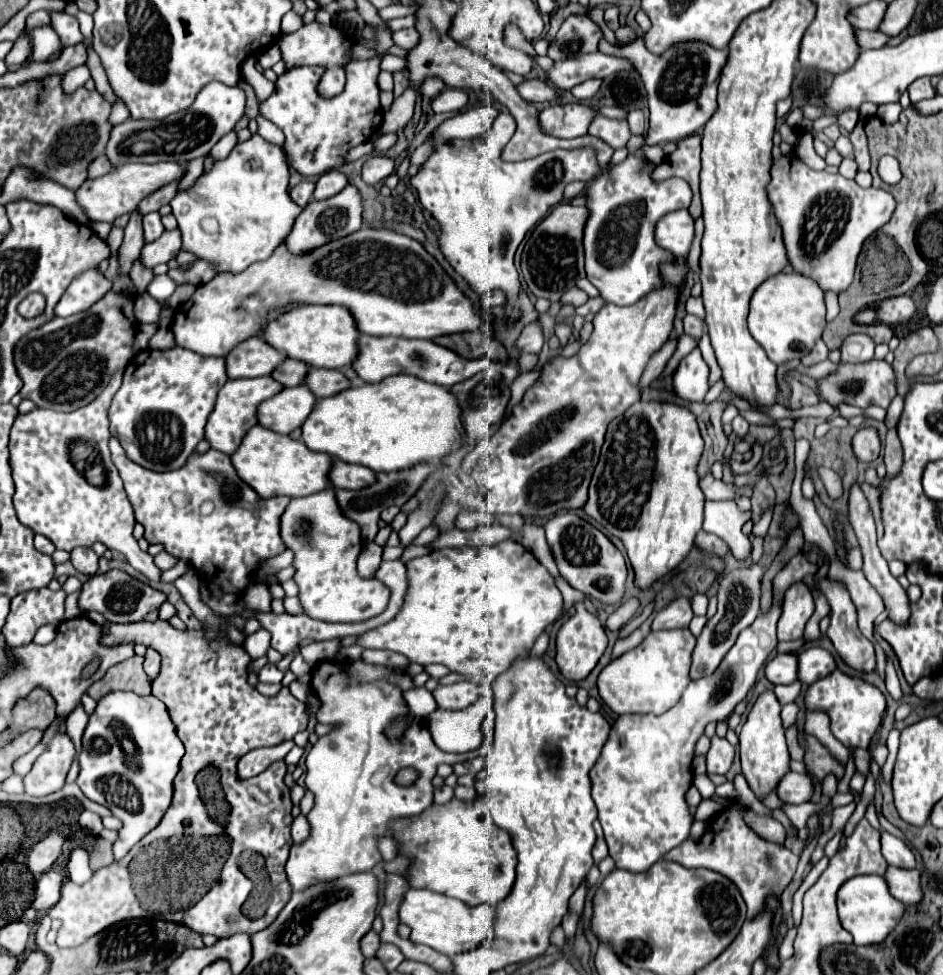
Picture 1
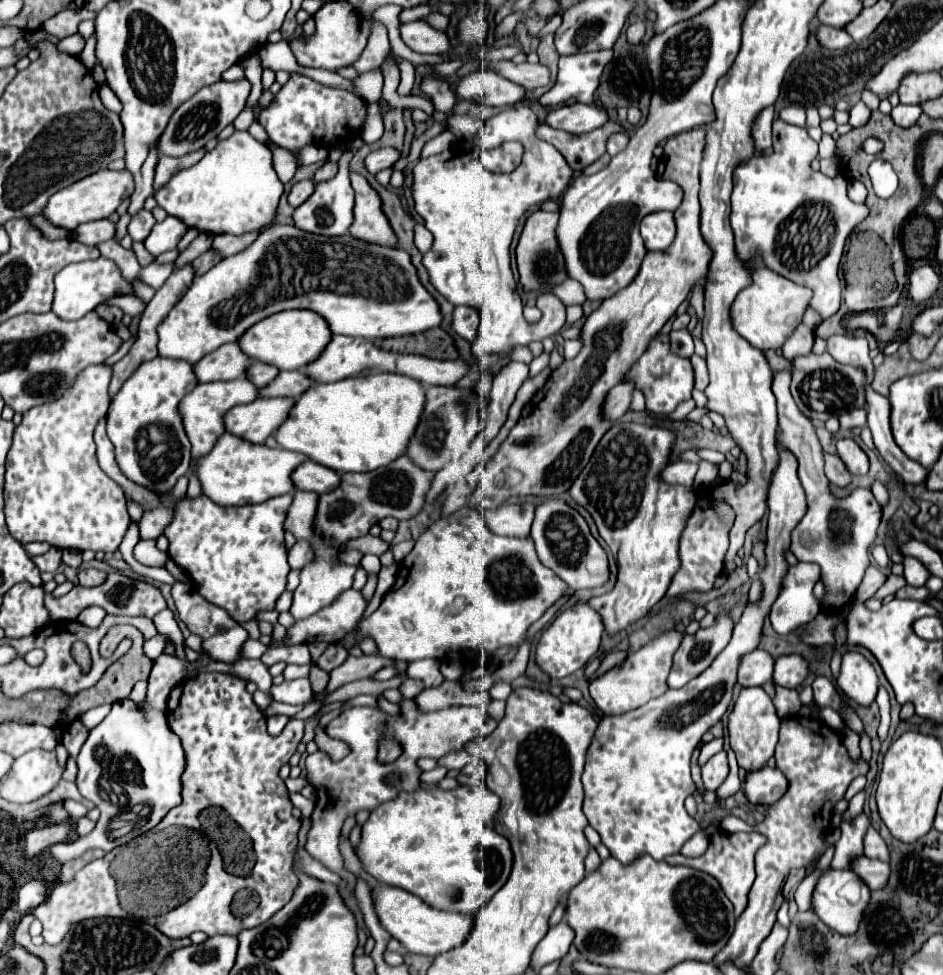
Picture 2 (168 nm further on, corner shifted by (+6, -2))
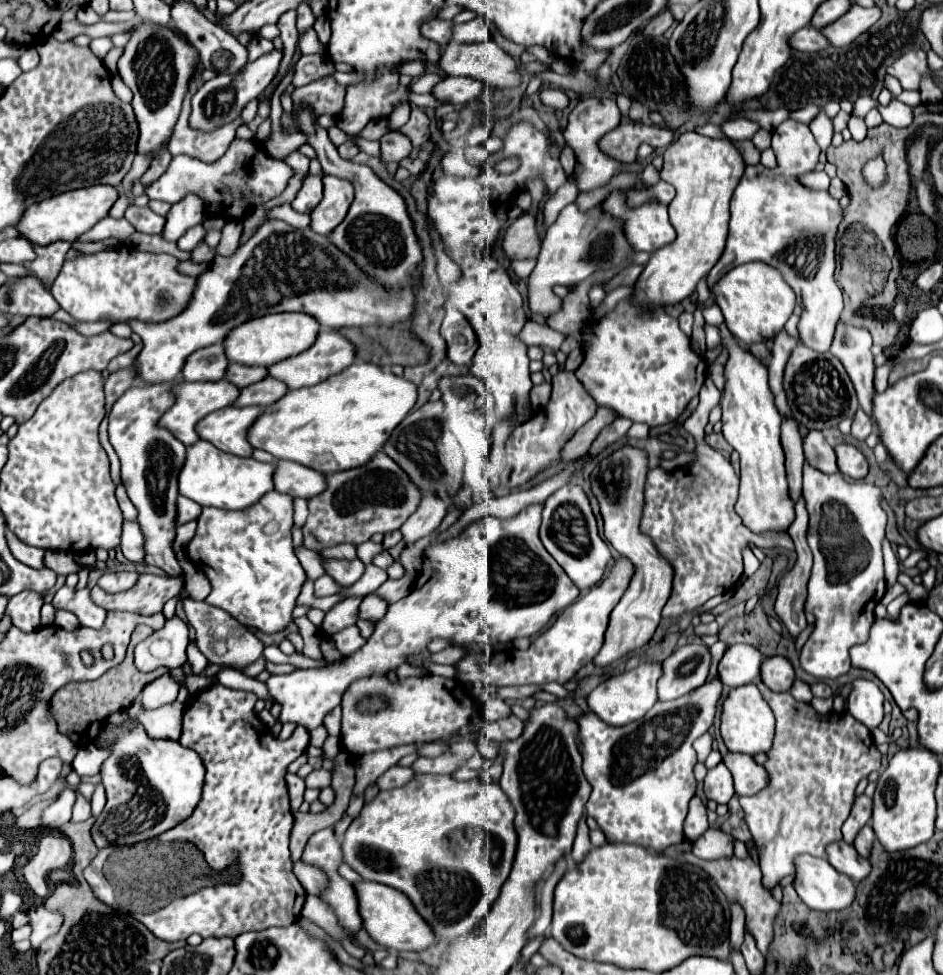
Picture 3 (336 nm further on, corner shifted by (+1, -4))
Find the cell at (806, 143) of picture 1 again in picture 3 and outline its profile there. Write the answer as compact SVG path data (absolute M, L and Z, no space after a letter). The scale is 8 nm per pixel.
M814 171L800 177L800 182L813 190L827 190L831 179L825 171Z

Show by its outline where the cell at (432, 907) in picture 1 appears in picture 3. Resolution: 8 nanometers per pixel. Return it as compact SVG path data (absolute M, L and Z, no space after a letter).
M371 881L353 883L353 889L359 901L359 915L363 919L363 927L375 943L393 951L423 951L437 941L435 933L429 929L427 923L423 923L423 917L415 913L415 907L403 897L401 891Z

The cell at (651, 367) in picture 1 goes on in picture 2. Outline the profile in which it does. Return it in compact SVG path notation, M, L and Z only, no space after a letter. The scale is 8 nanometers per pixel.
M624 381L616 385L614 389L610 389L610 393L606 395L606 403L604 403L604 413L610 421L618 421L630 409L634 389L636 389L634 381Z

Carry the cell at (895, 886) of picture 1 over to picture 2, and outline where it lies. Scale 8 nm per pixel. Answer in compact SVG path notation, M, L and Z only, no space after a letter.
M858 857L854 859L854 873L858 873L870 889L884 889L890 879L890 865L868 857Z

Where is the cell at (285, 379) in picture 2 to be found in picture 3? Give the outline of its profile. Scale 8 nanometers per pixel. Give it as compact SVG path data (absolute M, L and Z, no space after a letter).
M273 377L261 379L259 383L247 385L239 391L237 401L233 403L235 407L247 407L247 405L257 405L257 407L267 407L269 403L275 403L275 399L279 399L281 395L285 395L287 387L285 383L279 383Z

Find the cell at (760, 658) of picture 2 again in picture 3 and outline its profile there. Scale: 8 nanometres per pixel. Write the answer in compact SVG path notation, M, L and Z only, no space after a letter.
M731 645L719 661L719 679L727 687L741 687L759 677L763 655L751 645Z

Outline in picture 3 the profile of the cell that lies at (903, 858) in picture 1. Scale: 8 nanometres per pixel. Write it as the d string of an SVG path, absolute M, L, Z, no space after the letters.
M865 825L865 827L859 831L859 835L855 837L855 841L853 841L853 847L859 851L859 855L863 855L863 857L869 857L869 851L871 851L873 839L875 839L875 833L873 833L873 829L871 829L869 825Z

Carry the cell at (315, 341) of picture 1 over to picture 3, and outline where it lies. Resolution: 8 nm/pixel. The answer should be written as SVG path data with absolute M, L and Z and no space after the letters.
M273 313L259 319L251 319L247 323L241 323L235 327L235 331L227 333L227 339L223 339L225 355L233 363L241 365L263 365L269 367L271 363L283 361L287 357L293 357L305 349L309 349L317 337L319 323L311 315L303 313Z

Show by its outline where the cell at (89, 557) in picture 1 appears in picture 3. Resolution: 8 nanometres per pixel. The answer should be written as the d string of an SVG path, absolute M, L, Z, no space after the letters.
M121 571L121 573L105 573L99 579L99 587L107 593L121 593L129 591L139 579L139 573L135 571Z

